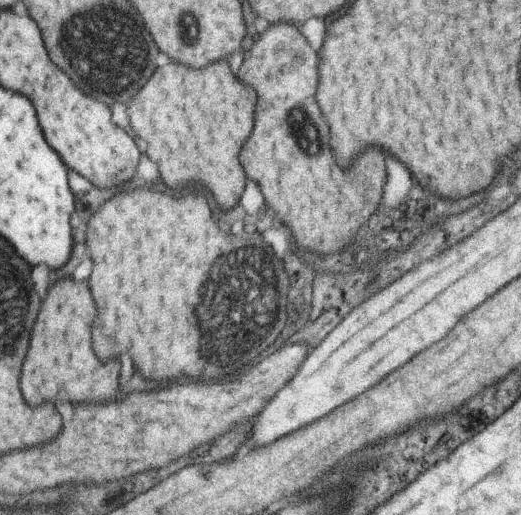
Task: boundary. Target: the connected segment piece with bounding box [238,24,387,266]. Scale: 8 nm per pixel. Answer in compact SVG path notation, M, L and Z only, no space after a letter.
M288 24L270 26L252 46L238 74L257 94L256 124L246 141L246 150L242 150L242 162L246 162L248 181L260 184L263 206L268 202L282 218L297 245L319 255L330 254L334 258L331 266L335 266L339 252L353 247L350 240L370 219L371 213L381 210L387 179L386 158L382 150L370 148L356 158L352 170L343 171L336 168L332 154L330 158L322 158L324 152L310 152L306 134L326 134L326 138L330 134L326 116L316 100L320 56L322 54L316 54L306 38Z

